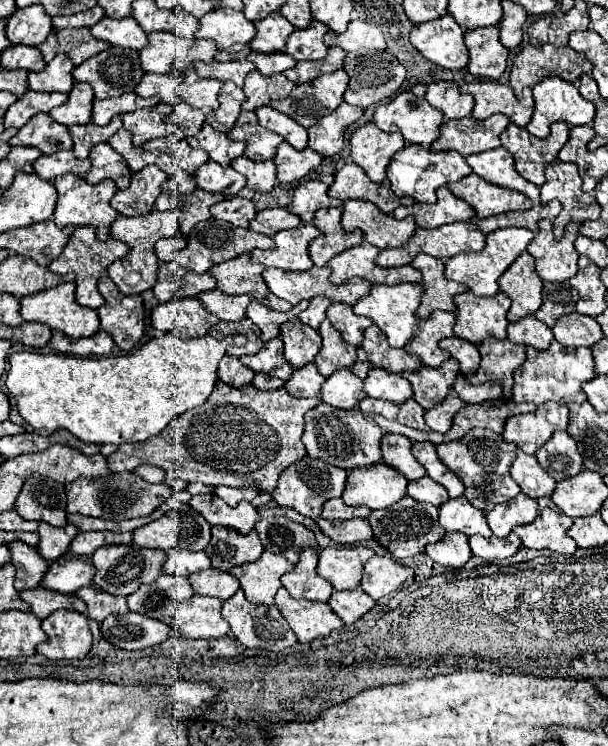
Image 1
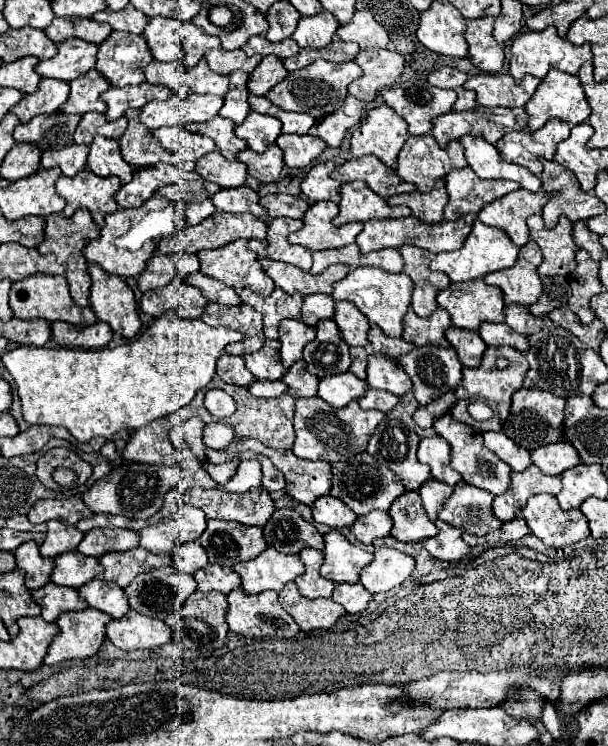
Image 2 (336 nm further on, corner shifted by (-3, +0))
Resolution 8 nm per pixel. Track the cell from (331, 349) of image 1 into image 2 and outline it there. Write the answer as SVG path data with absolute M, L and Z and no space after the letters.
M332 319L318 321L316 339L304 347L304 361L308 371L320 379L348 371L348 345L342 341L338 325Z

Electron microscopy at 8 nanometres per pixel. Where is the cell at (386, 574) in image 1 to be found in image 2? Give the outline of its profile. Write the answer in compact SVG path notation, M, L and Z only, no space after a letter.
M380 547L374 551L374 561L368 563L360 573L360 583L370 593L390 591L398 587L414 571L414 557L396 549Z

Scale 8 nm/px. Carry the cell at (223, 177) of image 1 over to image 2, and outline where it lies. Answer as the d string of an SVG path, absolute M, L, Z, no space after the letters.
M218 151L208 153L196 161L196 173L206 181L216 183L218 187L240 187L246 183L246 165L238 159L228 161Z

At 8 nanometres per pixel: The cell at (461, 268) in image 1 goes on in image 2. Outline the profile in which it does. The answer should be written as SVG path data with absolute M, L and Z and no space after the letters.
M474 219L474 227L472 227L470 235L466 237L464 245L456 251L446 251L446 253L434 255L430 261L430 269L442 271L450 277L450 281L460 283L460 281L472 281L472 279L484 277L492 271L508 269L516 263L516 259L518 259L518 247L512 241L508 241L506 233L500 233L500 229L482 225L480 219Z

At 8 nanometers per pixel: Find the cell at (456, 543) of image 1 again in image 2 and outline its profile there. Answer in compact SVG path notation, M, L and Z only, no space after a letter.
M436 519L434 523L438 527L438 535L422 541L424 549L432 557L440 561L460 561L464 555L468 555L470 547L464 543L460 529L454 529L452 525L446 525L440 519Z

